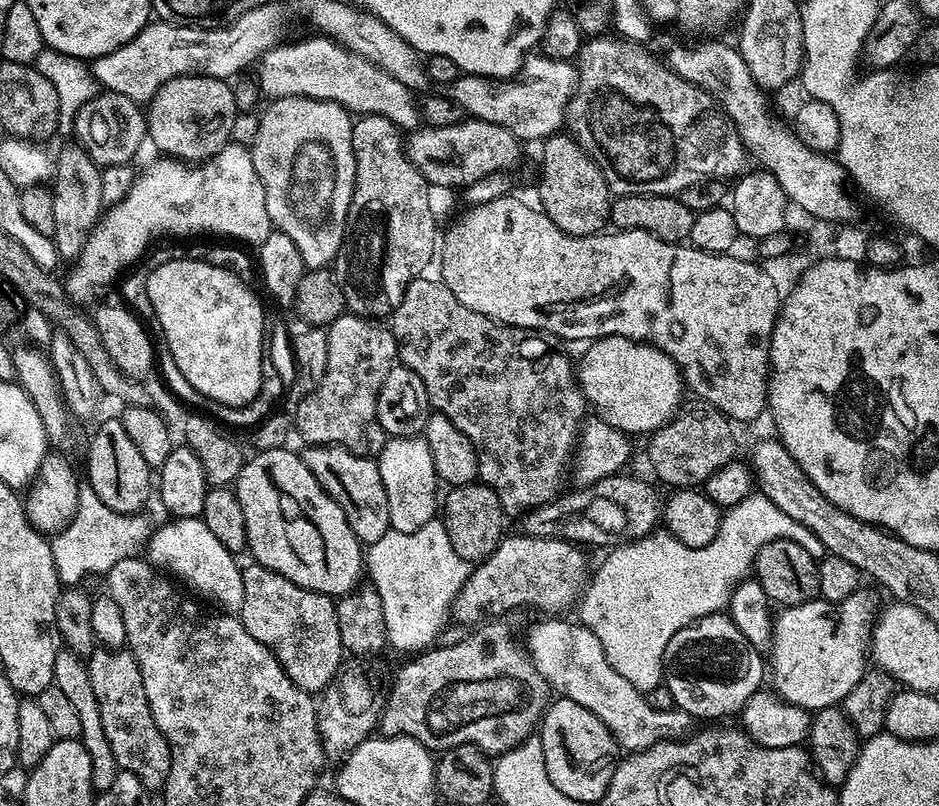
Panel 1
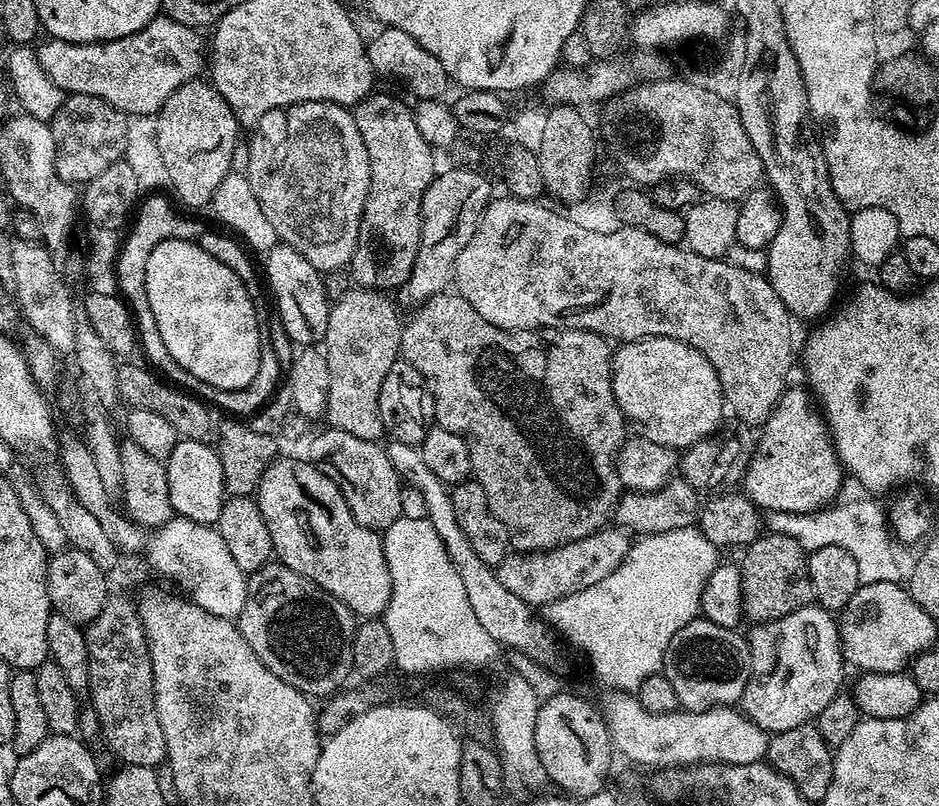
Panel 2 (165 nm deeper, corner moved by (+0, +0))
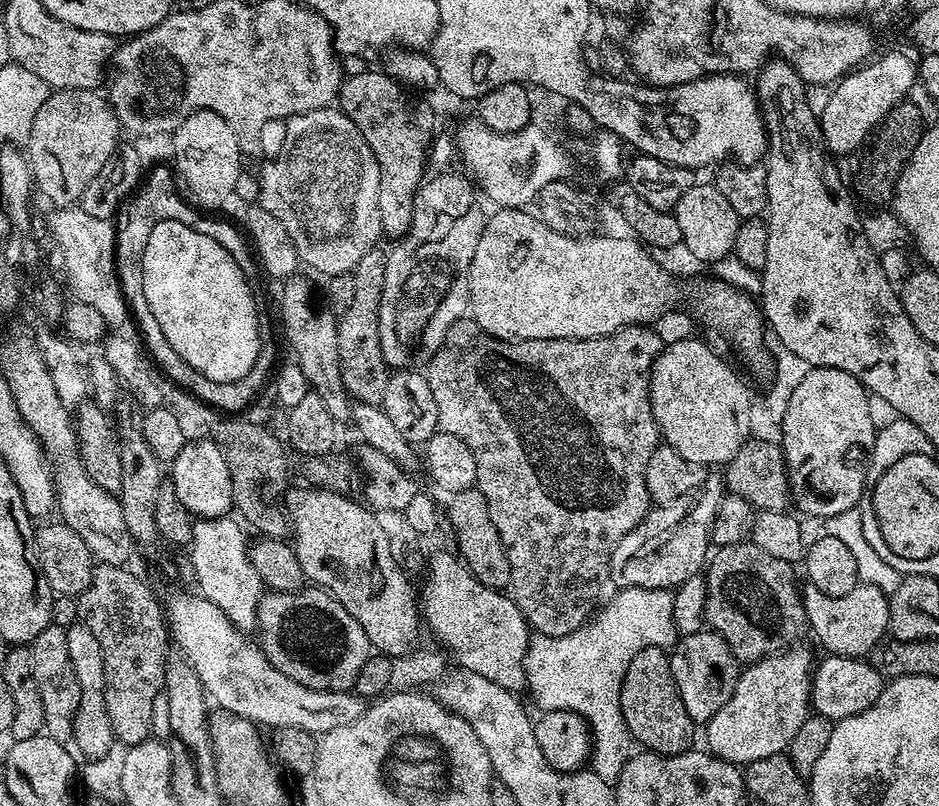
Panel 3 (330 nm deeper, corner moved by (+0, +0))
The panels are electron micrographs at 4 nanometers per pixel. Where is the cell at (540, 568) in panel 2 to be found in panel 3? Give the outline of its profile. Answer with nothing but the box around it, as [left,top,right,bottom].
[608,480,726,590]

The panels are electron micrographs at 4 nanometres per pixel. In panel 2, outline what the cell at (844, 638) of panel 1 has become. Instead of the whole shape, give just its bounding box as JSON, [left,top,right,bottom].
[738,606,846,734]

